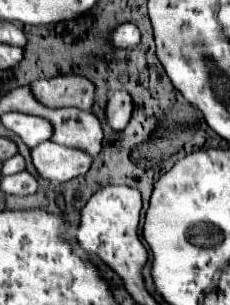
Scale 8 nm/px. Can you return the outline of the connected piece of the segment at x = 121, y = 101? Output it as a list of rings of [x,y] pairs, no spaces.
[[[118,90],[106,106],[106,122],[114,132],[120,132],[128,126],[132,114],[132,98],[126,90]]]

